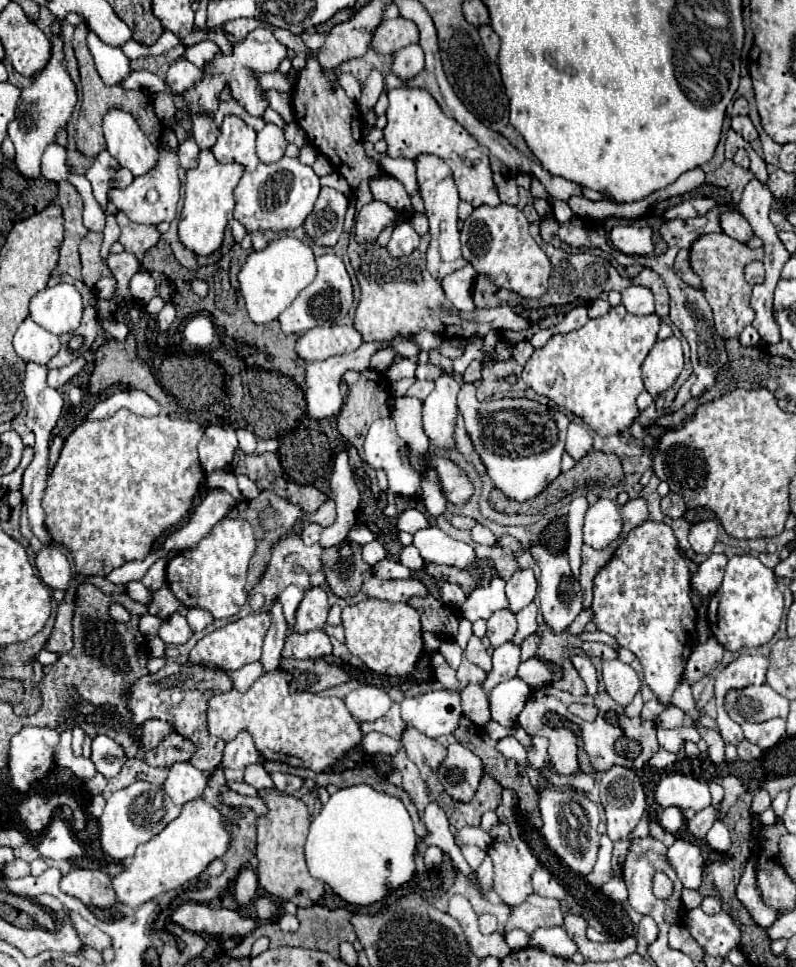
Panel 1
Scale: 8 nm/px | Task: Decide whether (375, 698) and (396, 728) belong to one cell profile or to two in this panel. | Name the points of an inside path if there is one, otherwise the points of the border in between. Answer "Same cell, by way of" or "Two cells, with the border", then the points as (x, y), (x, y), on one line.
Two cells, with the border (360, 722), (375, 722), (377, 719), (383, 717), (383, 715), (386, 715), (390, 711), (391, 705), (394, 703)

